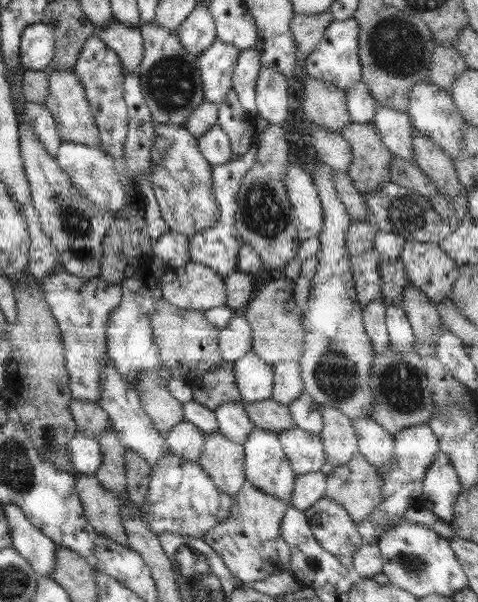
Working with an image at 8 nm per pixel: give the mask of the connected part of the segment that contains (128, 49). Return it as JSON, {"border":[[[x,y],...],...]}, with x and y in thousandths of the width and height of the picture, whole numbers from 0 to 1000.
{"border":[[[234,28],[226,40],[203,48],[199,60],[245,88],[257,105],[262,123],[289,118],[301,95],[299,65],[291,43],[262,43]]]}

